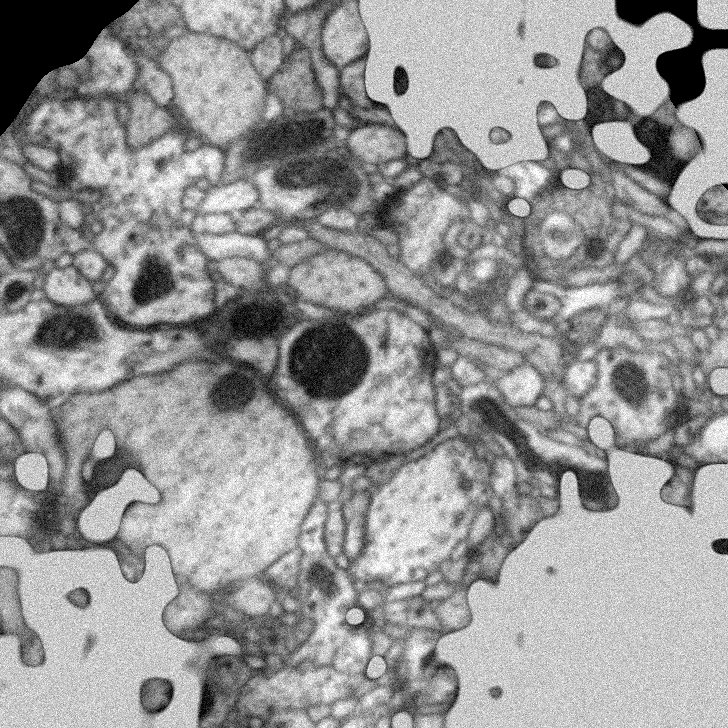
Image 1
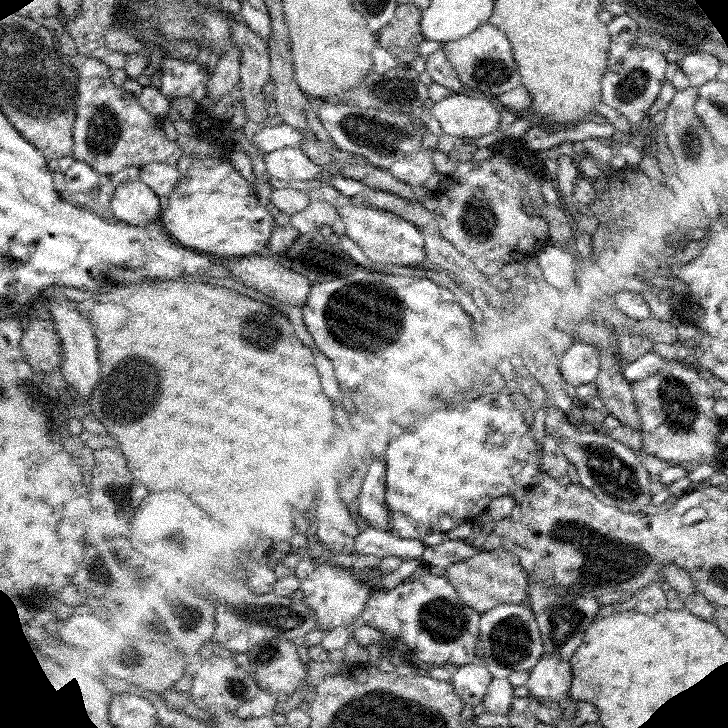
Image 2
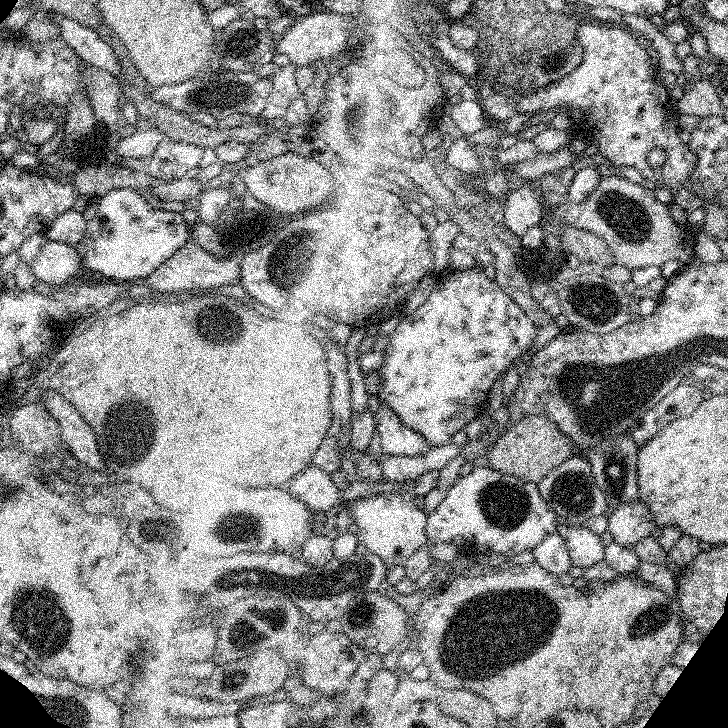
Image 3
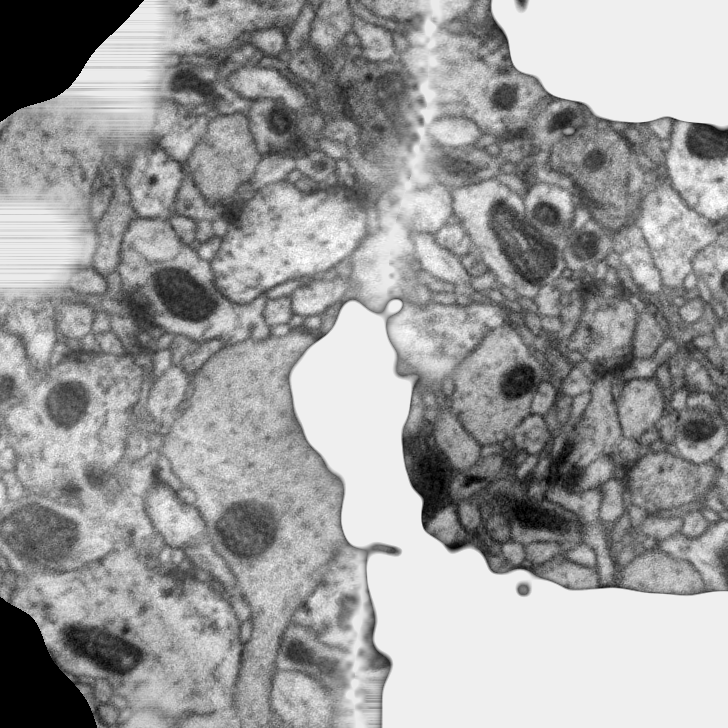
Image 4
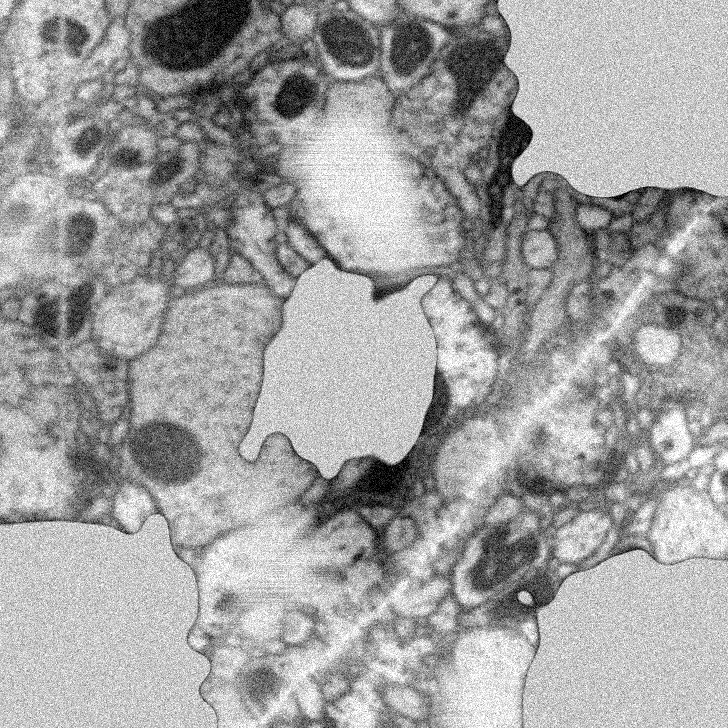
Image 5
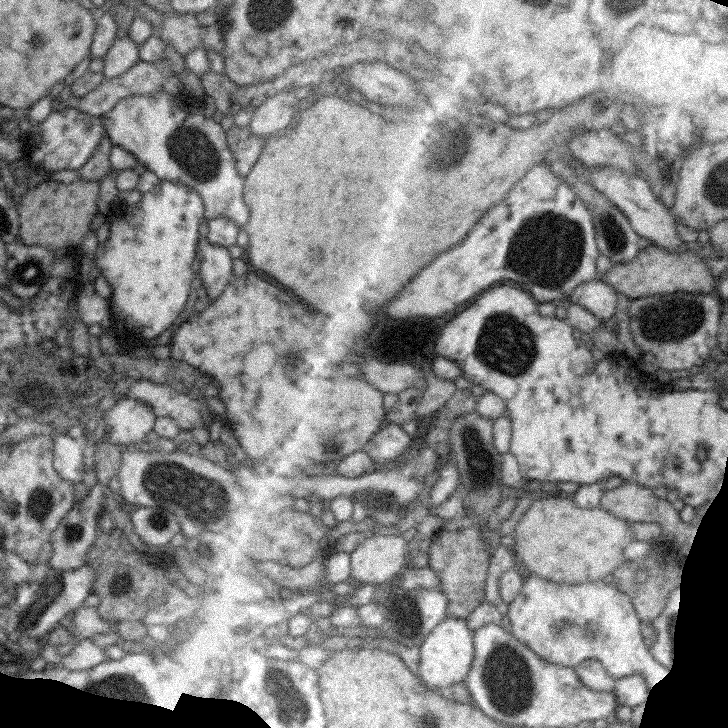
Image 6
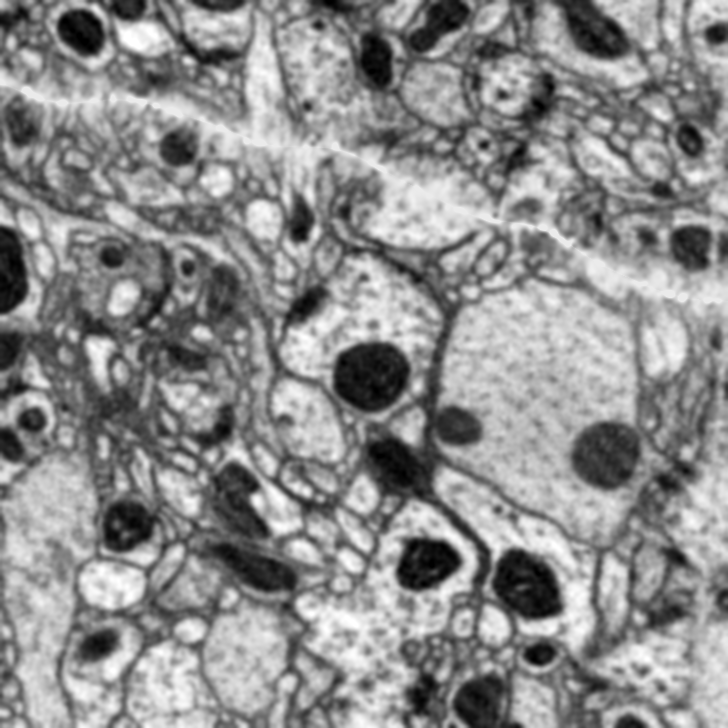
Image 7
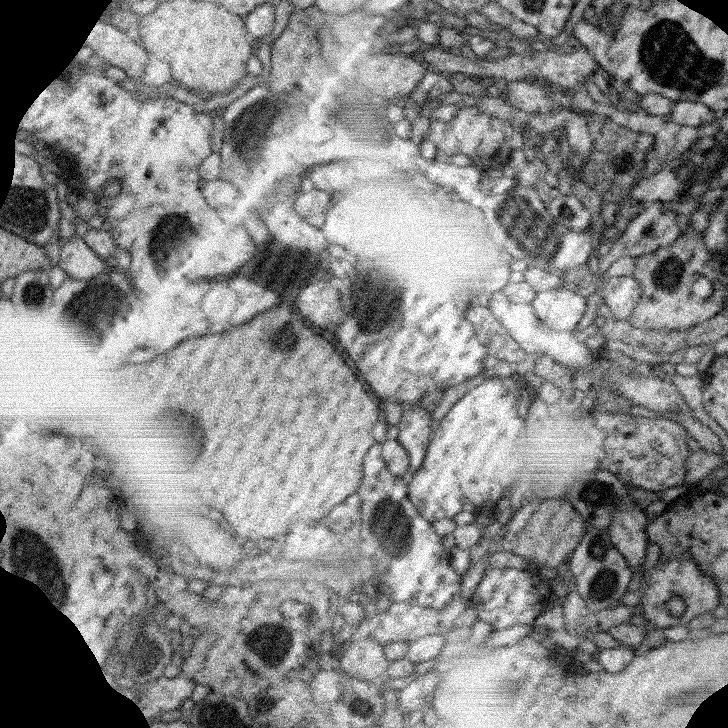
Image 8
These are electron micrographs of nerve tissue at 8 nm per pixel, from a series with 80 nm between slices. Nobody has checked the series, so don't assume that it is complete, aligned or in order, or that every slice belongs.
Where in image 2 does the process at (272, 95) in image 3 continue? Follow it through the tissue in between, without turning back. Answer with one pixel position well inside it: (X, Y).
(413, 169)

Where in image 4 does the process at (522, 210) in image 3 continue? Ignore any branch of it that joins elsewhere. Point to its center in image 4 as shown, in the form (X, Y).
(427, 211)

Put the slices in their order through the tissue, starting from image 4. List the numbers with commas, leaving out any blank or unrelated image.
4, 6, 8, 7, 1, 5, 2, 3

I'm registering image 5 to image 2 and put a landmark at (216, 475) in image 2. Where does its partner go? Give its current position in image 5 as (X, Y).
(197, 337)

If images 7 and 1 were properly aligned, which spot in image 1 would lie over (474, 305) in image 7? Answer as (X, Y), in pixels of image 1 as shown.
(313, 485)

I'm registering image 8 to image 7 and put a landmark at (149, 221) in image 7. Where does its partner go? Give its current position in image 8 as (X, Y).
(629, 212)

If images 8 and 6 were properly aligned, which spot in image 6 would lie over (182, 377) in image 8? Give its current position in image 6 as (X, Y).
(456, 201)

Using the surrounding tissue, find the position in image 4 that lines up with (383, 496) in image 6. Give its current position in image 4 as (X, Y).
(580, 425)

